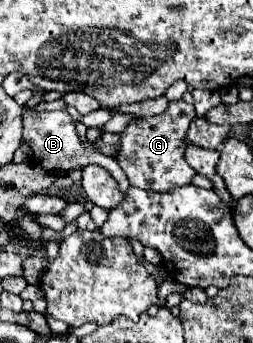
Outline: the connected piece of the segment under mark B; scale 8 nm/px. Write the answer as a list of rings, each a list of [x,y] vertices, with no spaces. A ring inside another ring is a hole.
[[[25,107],[25,115],[23,115],[23,141],[31,143],[33,149],[33,159],[47,171],[51,173],[59,173],[59,171],[71,171],[71,169],[83,169],[91,163],[101,165],[111,177],[115,177],[115,181],[119,183],[119,189],[123,193],[127,193],[129,189],[129,181],[127,175],[123,173],[123,169],[119,167],[119,163],[115,161],[115,157],[107,157],[103,153],[93,151],[91,147],[83,145],[77,137],[75,131],[75,121],[67,111],[43,111],[43,113],[33,113],[31,107]]]

